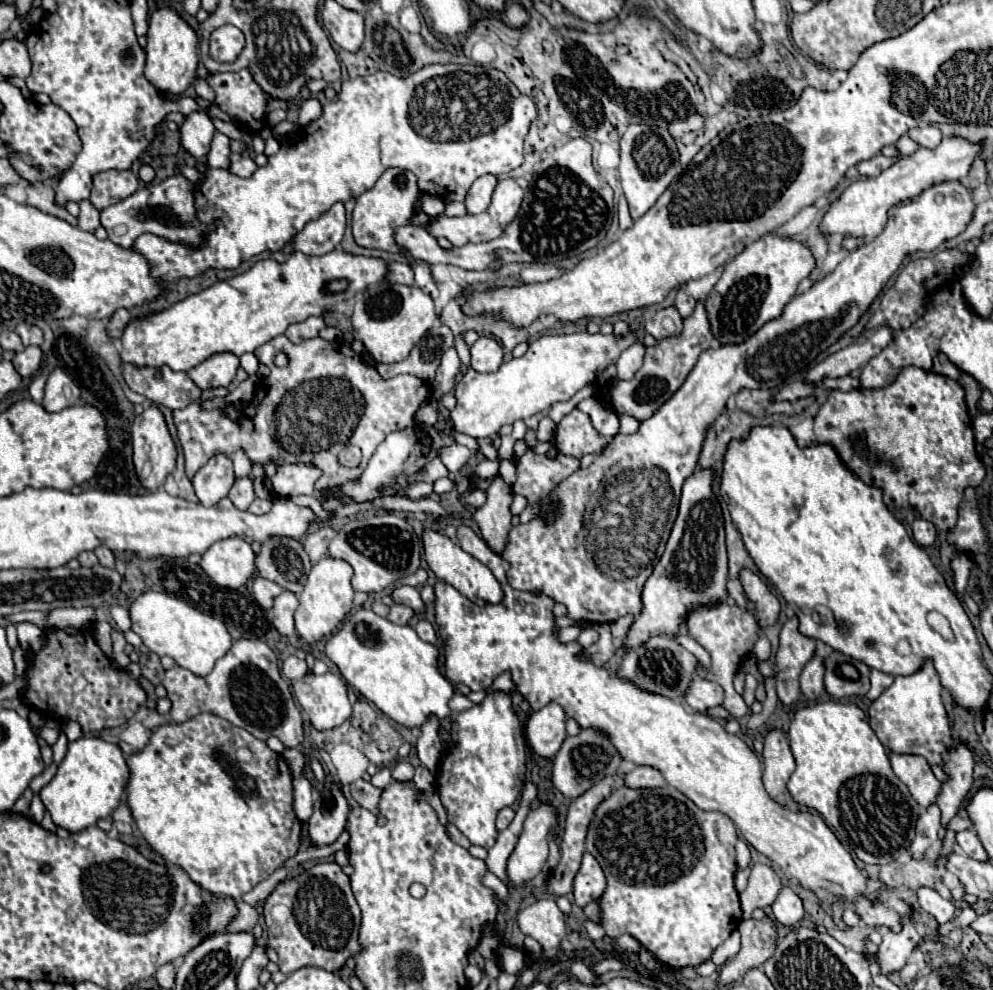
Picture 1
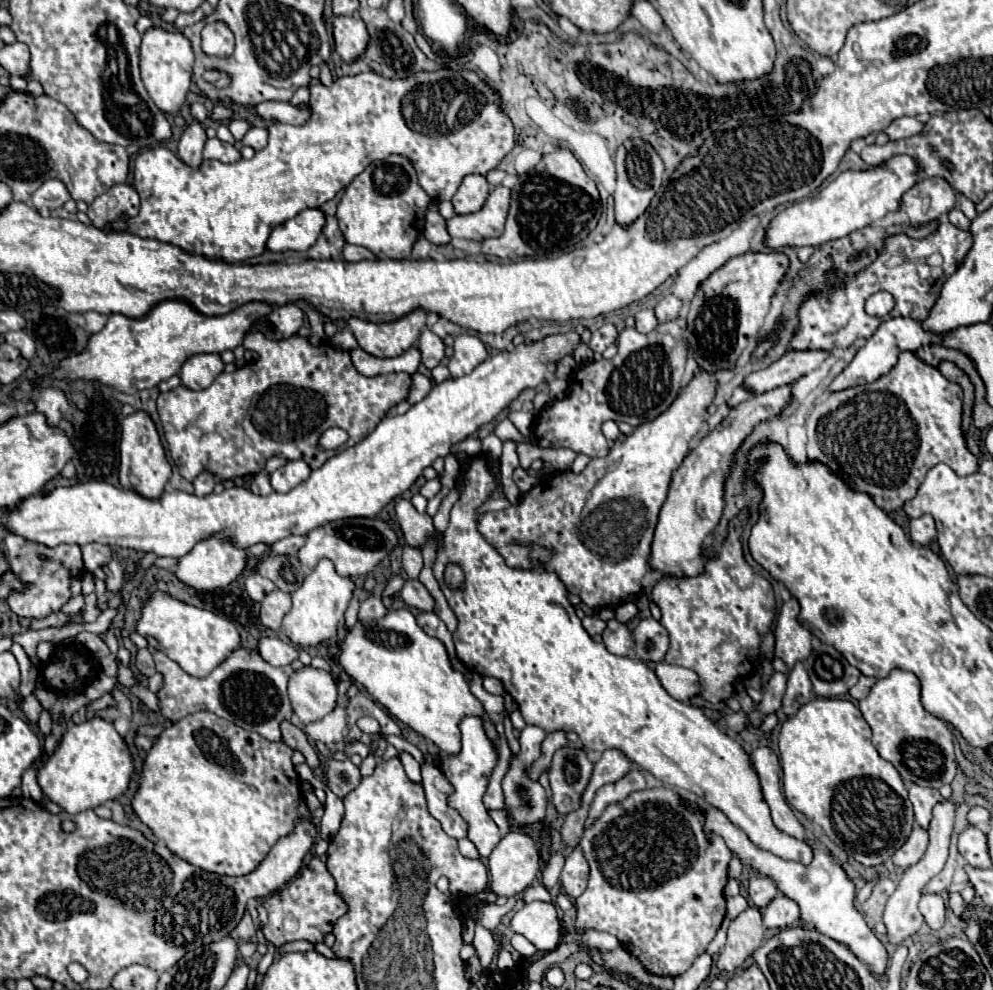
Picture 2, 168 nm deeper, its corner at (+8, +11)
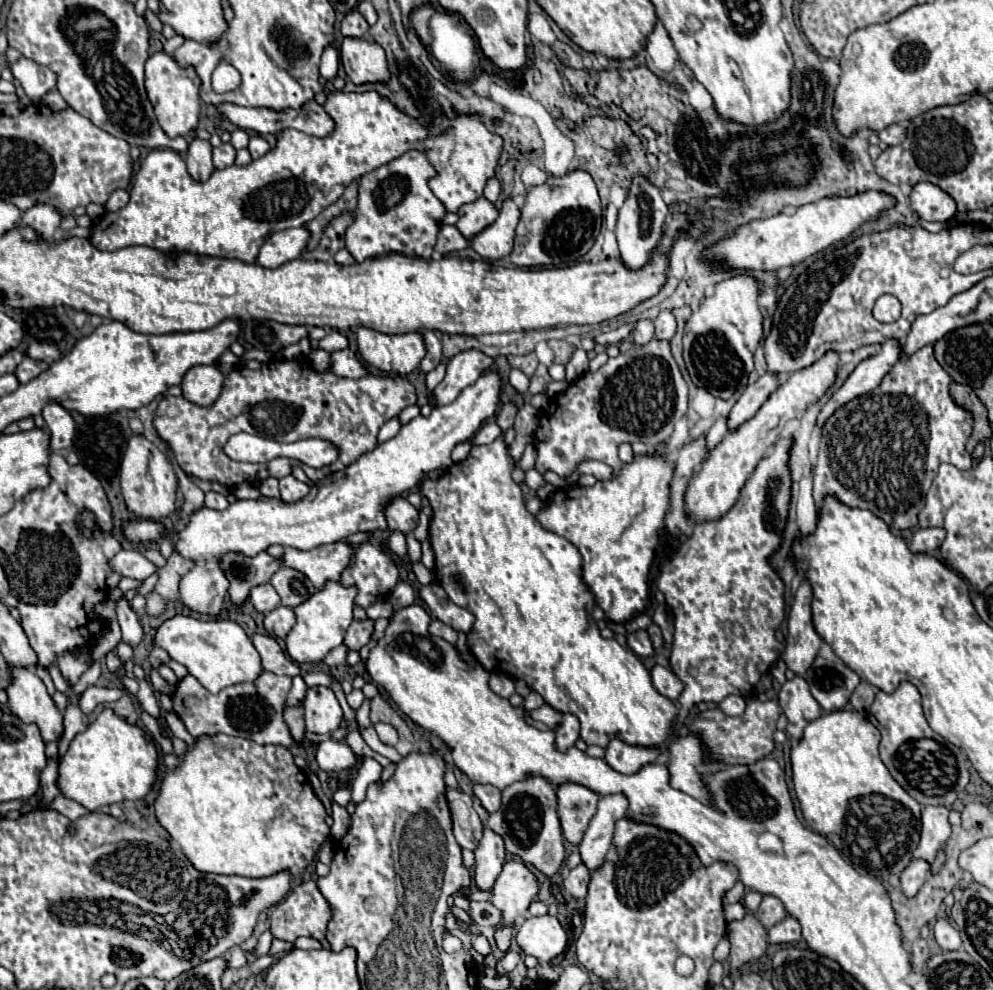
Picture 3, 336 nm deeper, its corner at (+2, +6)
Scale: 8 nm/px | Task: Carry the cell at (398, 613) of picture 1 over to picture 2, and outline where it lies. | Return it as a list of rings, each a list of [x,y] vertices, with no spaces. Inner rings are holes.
[[[371,595],[369,599],[361,601],[361,609],[359,609],[359,619],[361,621],[371,621],[371,619],[379,619],[387,613],[389,609],[383,605],[379,595]]]

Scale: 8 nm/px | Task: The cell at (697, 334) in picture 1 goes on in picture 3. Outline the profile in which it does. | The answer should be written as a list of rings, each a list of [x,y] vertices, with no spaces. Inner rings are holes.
[[[621,342],[621,354],[617,358],[609,358],[597,372],[587,372],[579,380],[571,382],[569,388],[559,394],[551,408],[543,412],[539,428],[535,432],[535,448],[537,448],[537,472],[555,472],[561,478],[571,476],[577,466],[585,460],[599,460],[609,464],[615,470],[621,470],[621,460],[617,456],[617,448],[623,442],[645,442],[651,446],[659,446],[669,440],[673,426],[687,412],[687,384],[671,356],[669,342],[649,342],[645,346],[637,346],[631,342]]]

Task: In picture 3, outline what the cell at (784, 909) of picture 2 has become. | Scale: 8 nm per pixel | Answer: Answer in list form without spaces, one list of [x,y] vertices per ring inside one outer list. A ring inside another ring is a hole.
[[[785,918],[777,926],[773,926],[769,932],[771,944],[797,944],[801,940],[801,926],[795,918]]]

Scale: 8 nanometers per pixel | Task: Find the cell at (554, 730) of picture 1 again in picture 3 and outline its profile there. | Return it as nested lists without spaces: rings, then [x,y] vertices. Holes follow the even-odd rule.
[[[527,778],[525,782],[515,782],[505,788],[501,808],[489,814],[485,826],[503,838],[509,854],[521,858],[529,866],[535,866],[545,876],[553,876],[563,866],[565,848],[557,816],[557,794],[545,778]]]

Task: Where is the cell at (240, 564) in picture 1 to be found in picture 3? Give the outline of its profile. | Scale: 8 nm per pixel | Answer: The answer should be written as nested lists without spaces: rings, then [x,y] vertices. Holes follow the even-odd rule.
[[[209,562],[203,566],[197,564],[183,576],[179,584],[181,602],[193,612],[209,616],[217,616],[221,612],[227,588],[229,580],[225,578],[225,574],[221,574],[217,562]]]

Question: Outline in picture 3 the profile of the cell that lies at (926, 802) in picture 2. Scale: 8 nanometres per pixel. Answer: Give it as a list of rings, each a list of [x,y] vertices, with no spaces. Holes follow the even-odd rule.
[[[925,806],[923,808],[923,830],[921,830],[921,842],[917,850],[913,852],[913,858],[923,858],[929,864],[937,858],[941,850],[945,850],[947,840],[951,836],[949,826],[949,808],[945,806]]]

